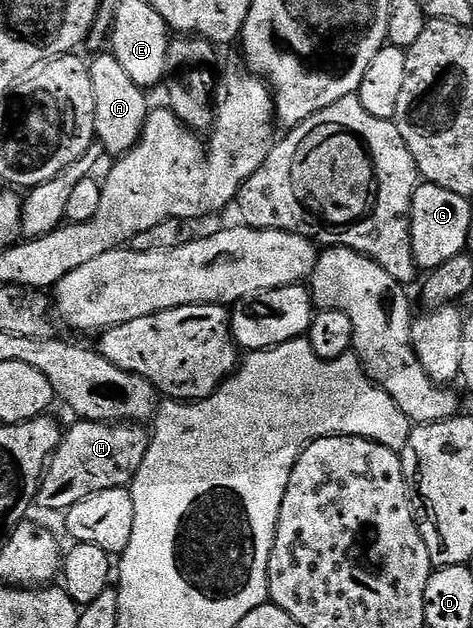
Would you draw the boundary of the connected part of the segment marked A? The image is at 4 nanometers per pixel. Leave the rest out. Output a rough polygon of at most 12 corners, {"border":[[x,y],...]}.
{"border":[[111,53],[91,60],[95,142],[112,157],[140,140],[145,88]]}

